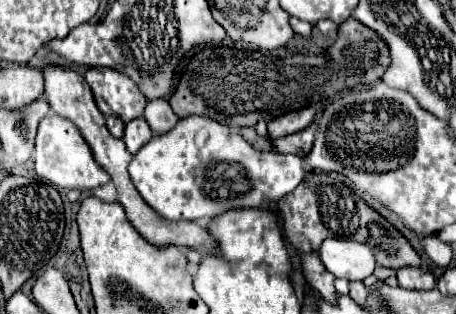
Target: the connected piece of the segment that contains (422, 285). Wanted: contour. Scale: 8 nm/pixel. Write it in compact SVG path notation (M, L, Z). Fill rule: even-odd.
M400 268L396 278L398 286L406 290L432 290L436 286L434 276L420 268Z

